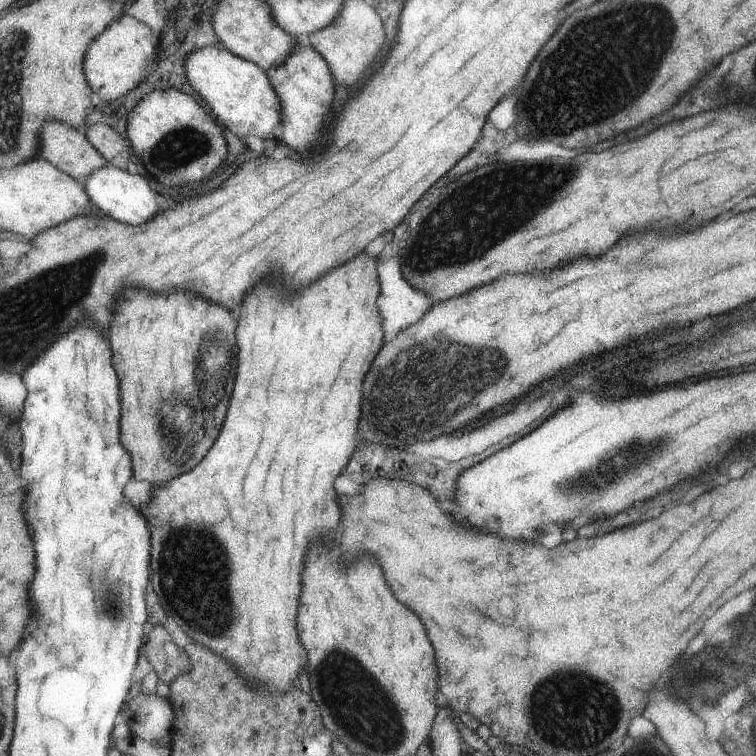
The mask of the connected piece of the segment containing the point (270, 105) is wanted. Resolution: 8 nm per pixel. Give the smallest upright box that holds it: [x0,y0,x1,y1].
[187,46,283,140]

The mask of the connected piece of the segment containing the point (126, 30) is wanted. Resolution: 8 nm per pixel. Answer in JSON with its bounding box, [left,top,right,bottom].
[87,16,159,102]

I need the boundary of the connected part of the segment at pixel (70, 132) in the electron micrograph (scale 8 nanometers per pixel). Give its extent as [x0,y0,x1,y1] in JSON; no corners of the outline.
[41,122,111,182]

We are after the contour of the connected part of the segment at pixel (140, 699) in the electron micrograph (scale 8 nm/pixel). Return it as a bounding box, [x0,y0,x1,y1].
[121,694,177,740]

